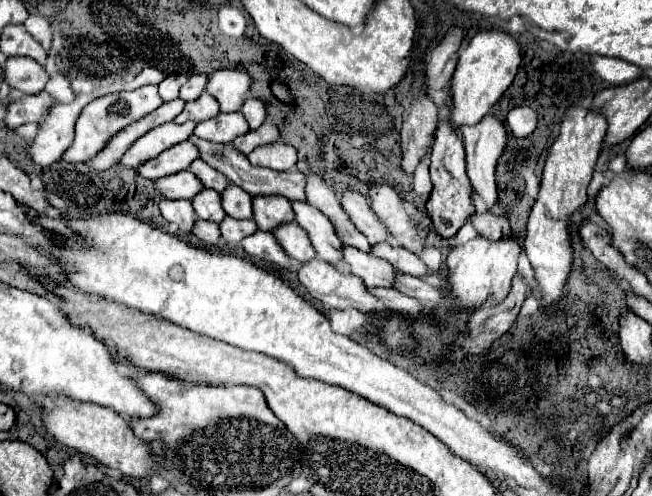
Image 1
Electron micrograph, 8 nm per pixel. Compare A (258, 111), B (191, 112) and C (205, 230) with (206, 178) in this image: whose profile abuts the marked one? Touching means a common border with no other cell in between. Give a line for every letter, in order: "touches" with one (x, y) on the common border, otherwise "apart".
A: apart
B: apart
C: apart

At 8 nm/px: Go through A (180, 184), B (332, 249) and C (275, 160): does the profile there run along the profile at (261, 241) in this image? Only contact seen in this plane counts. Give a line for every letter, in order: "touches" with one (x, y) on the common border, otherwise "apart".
A: apart
B: apart
C: apart

